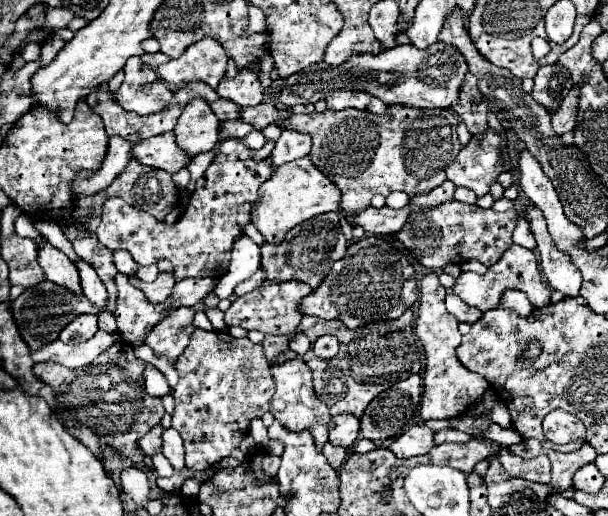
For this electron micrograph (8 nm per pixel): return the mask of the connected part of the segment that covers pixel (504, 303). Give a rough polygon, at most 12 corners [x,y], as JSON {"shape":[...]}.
{"shape":[[521,291],[505,293],[499,307],[511,309],[521,317],[533,307]]}

